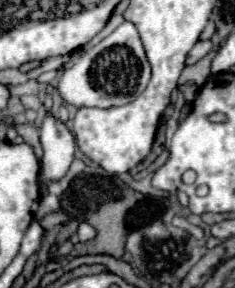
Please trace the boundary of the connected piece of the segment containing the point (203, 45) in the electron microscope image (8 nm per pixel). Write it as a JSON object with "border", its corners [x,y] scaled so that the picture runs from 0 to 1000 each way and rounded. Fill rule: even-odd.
{"border":[[[843,139],[843,146],[826,153],[826,167],[809,174],[809,188],[800,188],[800,201],[791,201],[791,222],[843,215],[877,181],[894,181],[894,167],[902,167],[902,146],[894,146],[894,139]]]}

